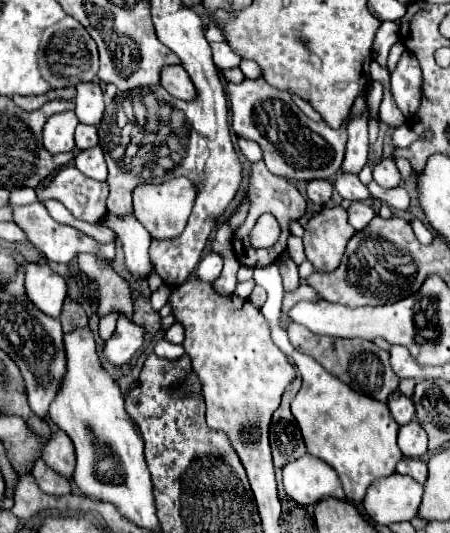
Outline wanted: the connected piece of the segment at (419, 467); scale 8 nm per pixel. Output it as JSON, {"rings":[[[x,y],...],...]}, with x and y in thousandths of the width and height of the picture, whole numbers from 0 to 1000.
{"rings":[[[891,859],[891,867],[882,871],[882,886],[887,889],[909,889],[927,904],[944,908],[944,901],[949,901],[949,867],[931,863],[931,859]]]}

